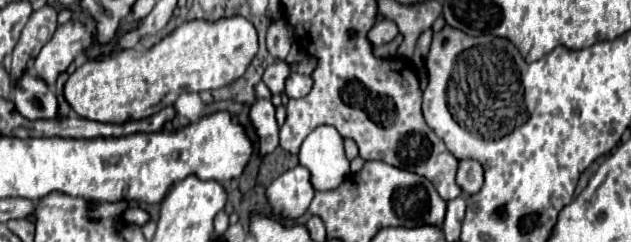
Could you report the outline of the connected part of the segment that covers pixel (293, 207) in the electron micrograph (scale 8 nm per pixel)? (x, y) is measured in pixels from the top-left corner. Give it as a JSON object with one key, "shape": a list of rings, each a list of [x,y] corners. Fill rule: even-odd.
{"shape":[[[302,165],[282,173],[266,189],[266,199],[272,207],[272,213],[282,219],[298,219],[304,215],[312,197],[314,187],[310,185],[310,173]]]}

